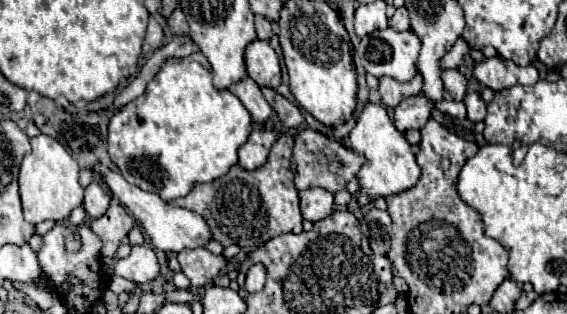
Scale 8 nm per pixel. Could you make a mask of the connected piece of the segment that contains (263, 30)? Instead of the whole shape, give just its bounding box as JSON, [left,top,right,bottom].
[255,16,273,40]

